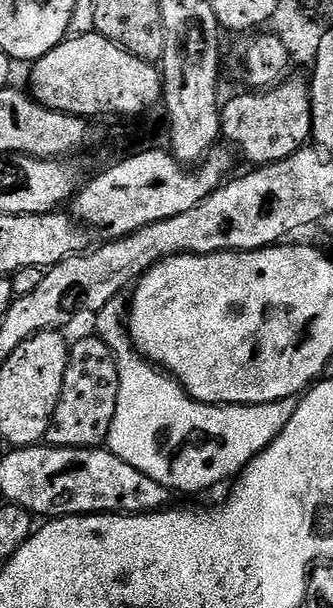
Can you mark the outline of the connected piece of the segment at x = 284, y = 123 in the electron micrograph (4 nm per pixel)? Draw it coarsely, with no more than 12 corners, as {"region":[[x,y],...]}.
{"region":[[307,78],[221,106],[221,136],[251,166],[311,140]]}

